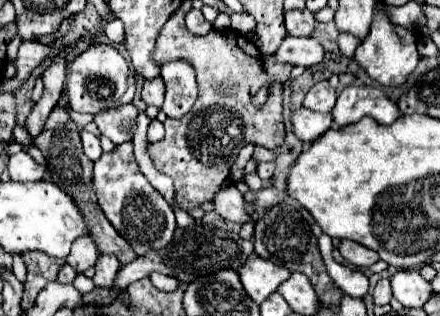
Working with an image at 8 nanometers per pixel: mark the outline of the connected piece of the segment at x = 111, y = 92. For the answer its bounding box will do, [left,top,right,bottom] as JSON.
[63,43,135,113]

